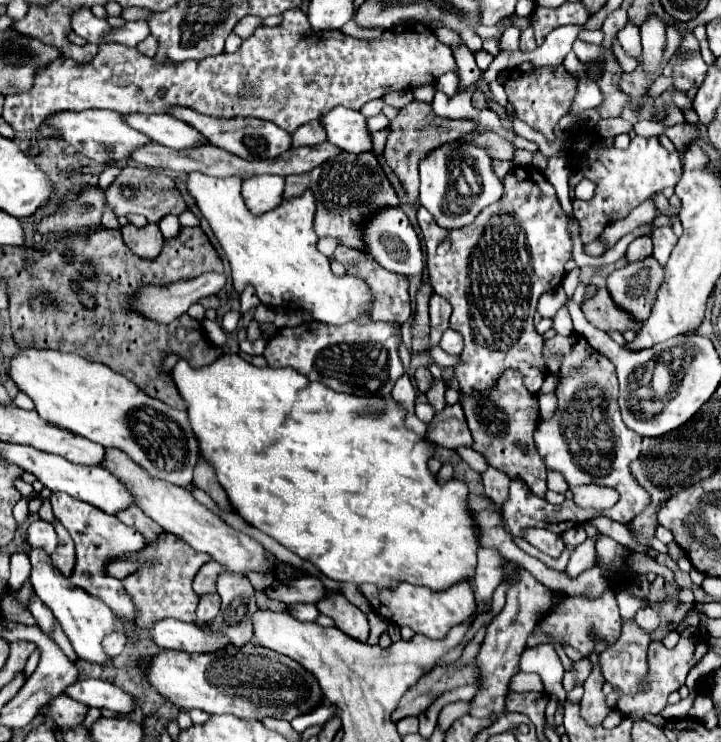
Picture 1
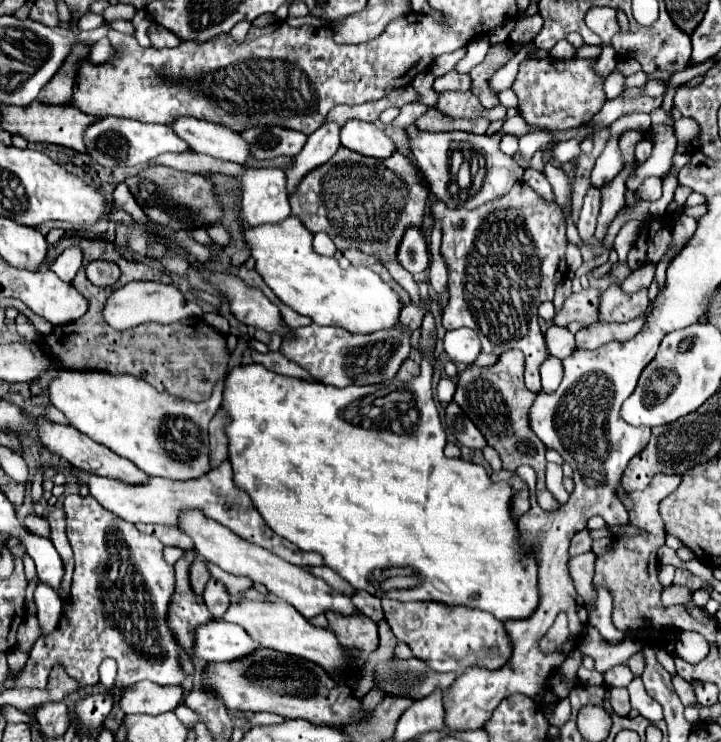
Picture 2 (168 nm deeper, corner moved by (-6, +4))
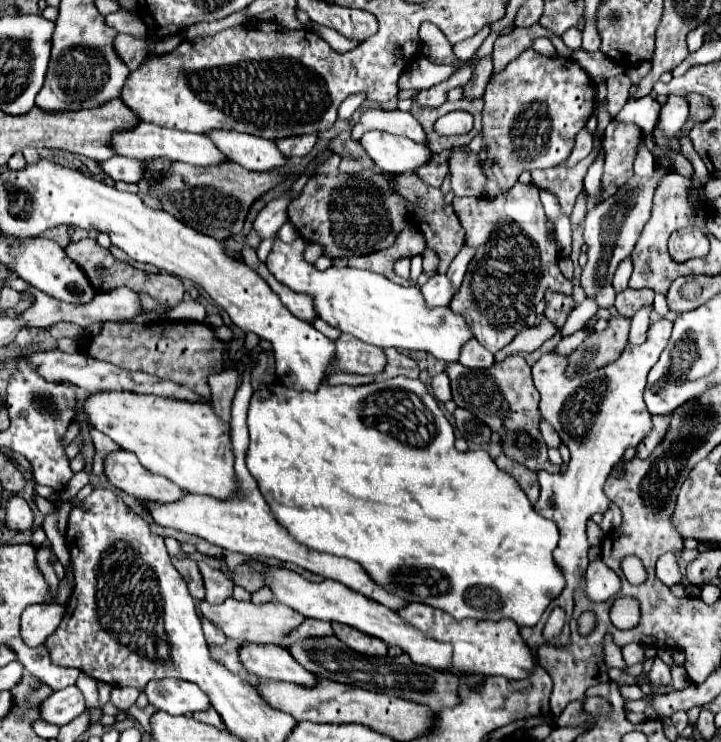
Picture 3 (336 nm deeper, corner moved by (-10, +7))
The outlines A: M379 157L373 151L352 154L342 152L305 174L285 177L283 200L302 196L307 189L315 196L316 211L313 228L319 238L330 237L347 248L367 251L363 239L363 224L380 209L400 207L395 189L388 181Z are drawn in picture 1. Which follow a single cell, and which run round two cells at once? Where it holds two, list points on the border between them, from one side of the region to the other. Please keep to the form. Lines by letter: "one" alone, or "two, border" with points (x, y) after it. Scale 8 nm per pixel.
A: one

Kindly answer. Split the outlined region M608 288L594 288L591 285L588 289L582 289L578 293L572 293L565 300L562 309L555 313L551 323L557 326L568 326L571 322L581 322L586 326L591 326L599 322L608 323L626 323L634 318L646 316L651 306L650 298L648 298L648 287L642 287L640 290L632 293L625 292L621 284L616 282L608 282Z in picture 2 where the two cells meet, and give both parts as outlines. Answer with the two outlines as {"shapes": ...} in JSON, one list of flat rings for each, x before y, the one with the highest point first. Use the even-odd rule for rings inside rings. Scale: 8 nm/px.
{"shapes":[[[608,282,608,288,602,288,600,297,600,318,599,322,608,323,626,323,634,318,646,316,651,306,650,298,648,298,648,287,642,287,640,290,632,293,625,292,621,284,616,282]],[[602,288,582,289,578,293,572,293,565,300,562,309,555,313,551,323,557,326,568,326,571,322,581,322,586,326,597,324,600,318,600,297]]]}

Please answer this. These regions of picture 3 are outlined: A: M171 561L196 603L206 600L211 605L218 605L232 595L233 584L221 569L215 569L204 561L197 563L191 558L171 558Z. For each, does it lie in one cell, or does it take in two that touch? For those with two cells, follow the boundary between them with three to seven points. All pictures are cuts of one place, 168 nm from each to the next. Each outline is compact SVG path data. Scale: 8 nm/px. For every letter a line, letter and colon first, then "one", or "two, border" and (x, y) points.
A: two, border (197, 563), (198, 572), (203, 583), (205, 599)

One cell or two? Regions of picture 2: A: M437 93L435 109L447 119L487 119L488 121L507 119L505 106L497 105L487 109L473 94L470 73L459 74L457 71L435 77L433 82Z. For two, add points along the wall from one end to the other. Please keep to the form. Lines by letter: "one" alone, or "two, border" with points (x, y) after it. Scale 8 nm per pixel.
A: two, border (470, 91), (445, 90), (437, 93)

